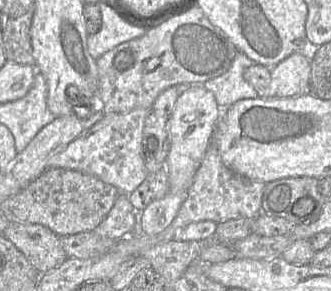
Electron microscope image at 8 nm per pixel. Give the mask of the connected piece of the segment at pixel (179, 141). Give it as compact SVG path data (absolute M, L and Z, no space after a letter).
M190 85L181 90L166 124L169 144L166 168L170 189L164 197L152 201L143 209L141 218L143 233L150 236L157 235L168 228L176 217L188 197L195 173L212 142L216 124L221 116L221 109L214 94L203 85Z

